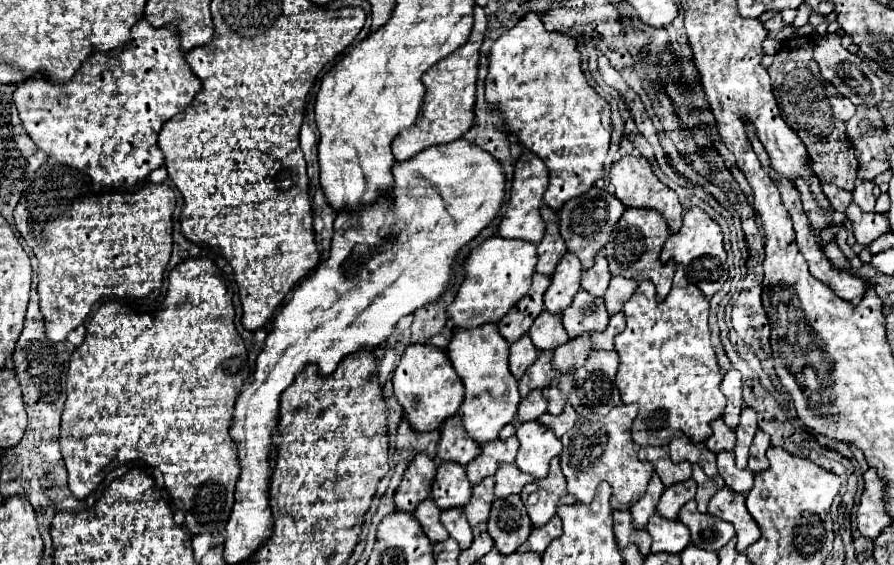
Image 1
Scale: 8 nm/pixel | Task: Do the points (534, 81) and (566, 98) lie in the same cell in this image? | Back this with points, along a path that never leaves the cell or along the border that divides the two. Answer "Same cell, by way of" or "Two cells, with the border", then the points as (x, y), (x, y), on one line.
Same cell, by way of (549, 97)

